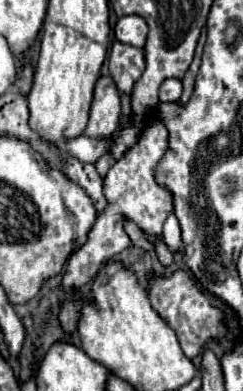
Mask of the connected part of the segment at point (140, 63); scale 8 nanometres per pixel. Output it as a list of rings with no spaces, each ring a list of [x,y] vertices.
[[[115,41],[109,53],[109,73],[121,93],[131,93],[133,83],[145,69],[143,49]]]

